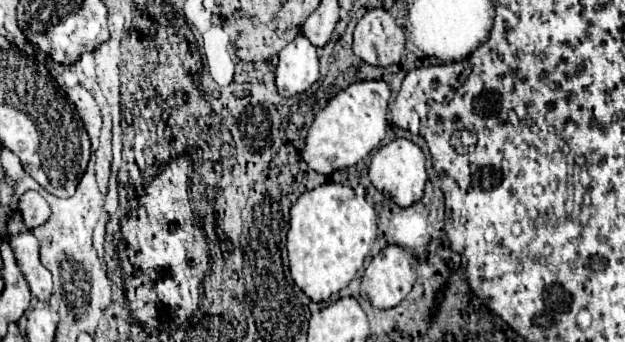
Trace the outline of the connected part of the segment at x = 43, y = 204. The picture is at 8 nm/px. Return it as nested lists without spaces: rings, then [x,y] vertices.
[[[26,192],[26,194],[20,198],[18,212],[22,214],[24,224],[26,224],[30,230],[34,230],[34,228],[46,224],[48,218],[50,218],[50,206],[48,206],[48,202],[46,202],[38,192]]]

